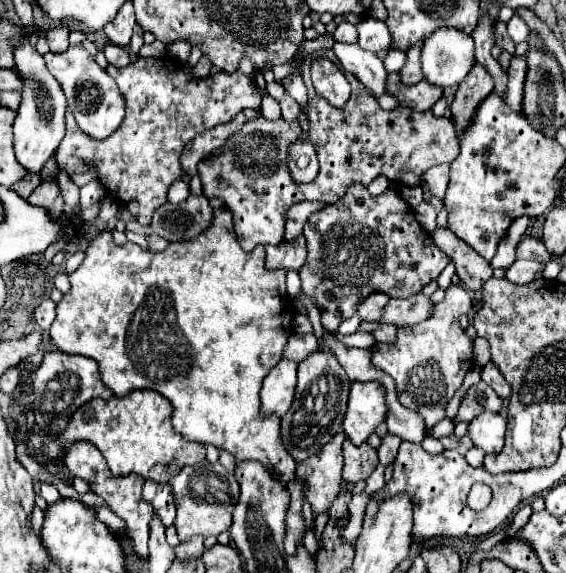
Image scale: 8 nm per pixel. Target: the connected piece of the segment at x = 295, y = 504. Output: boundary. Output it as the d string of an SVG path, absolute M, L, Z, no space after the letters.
M300 482L288 484L288 490L292 494L292 502L290 502L290 508L288 508L288 514L286 514L286 542L284 542L288 554L294 554L296 546L302 542L304 532L306 532L304 518L302 518L302 498L304 496L302 496L302 492L298 492L300 486L302 486Z

